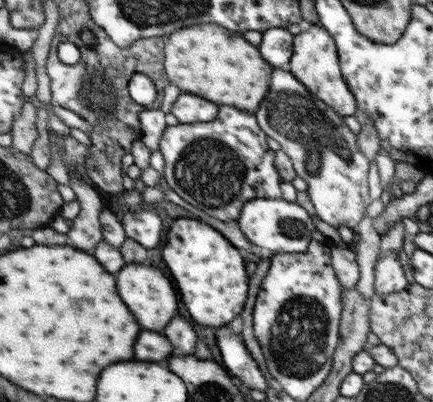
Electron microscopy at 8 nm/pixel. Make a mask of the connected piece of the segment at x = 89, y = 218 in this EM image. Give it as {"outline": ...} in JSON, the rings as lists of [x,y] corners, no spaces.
{"outline":[[[74,168],[68,170],[69,187],[73,190],[75,198],[79,202],[78,215],[72,220],[68,238],[72,248],[78,250],[92,250],[101,238],[101,230],[98,222],[98,214],[102,208],[100,192],[86,184]]]}

